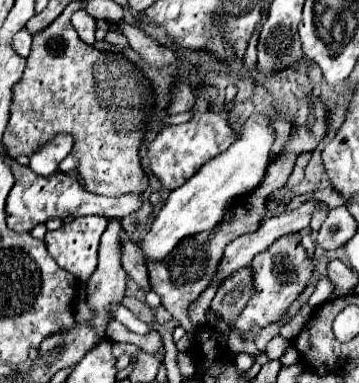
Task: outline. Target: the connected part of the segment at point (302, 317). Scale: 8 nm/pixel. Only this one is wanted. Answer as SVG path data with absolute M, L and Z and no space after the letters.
M306 303L306 305L302 305L300 307L300 311L286 323L286 325L282 325L280 327L280 335L282 337L286 337L286 339L294 339L294 335L300 331L300 327L310 319L310 315L312 315L312 307Z

